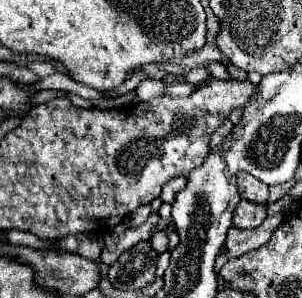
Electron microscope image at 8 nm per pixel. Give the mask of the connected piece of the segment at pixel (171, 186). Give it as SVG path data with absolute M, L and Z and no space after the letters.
M182 176L182 178L172 178L172 180L166 182L166 186L162 188L160 200L162 200L162 202L172 202L172 200L174 200L174 194L176 194L178 190L182 190L184 184L186 184L186 178L184 178L184 176Z

